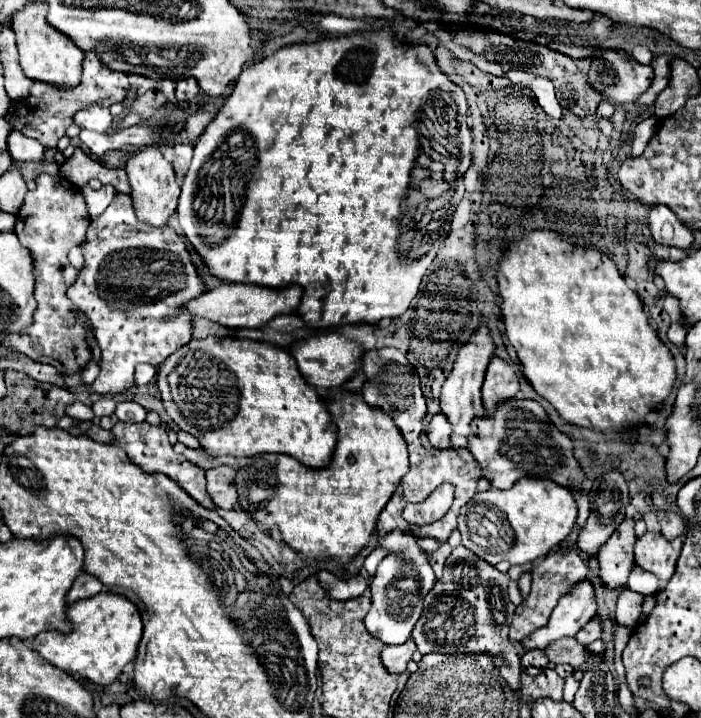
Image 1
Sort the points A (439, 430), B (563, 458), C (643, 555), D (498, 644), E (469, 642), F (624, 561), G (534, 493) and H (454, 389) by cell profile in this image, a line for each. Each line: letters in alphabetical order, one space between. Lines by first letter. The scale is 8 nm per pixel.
A
B
C
D E
F
G
H

